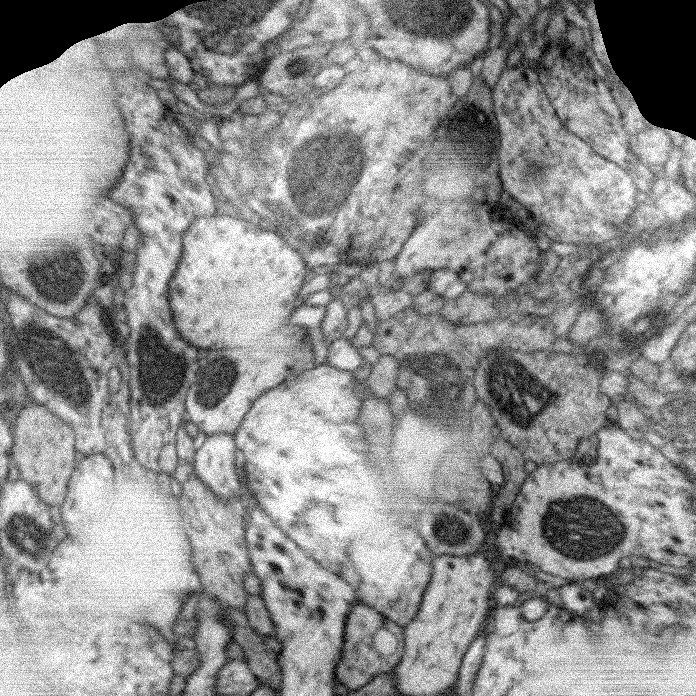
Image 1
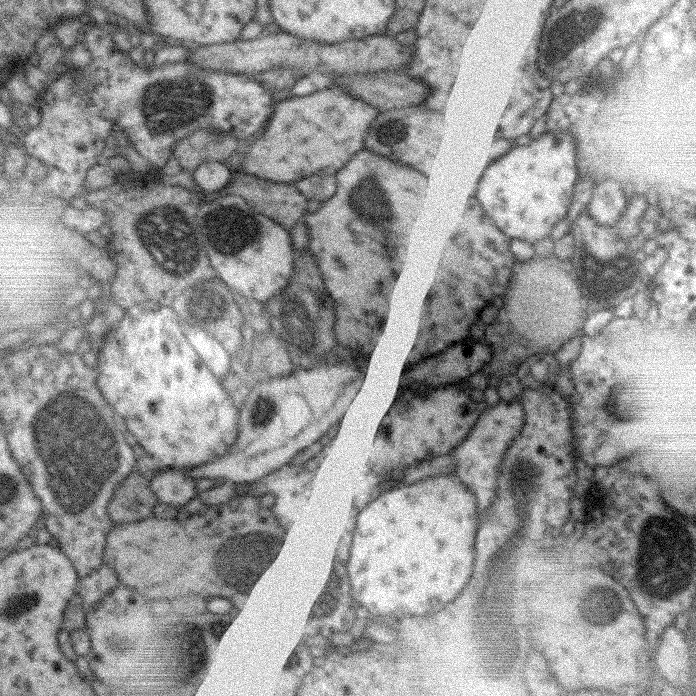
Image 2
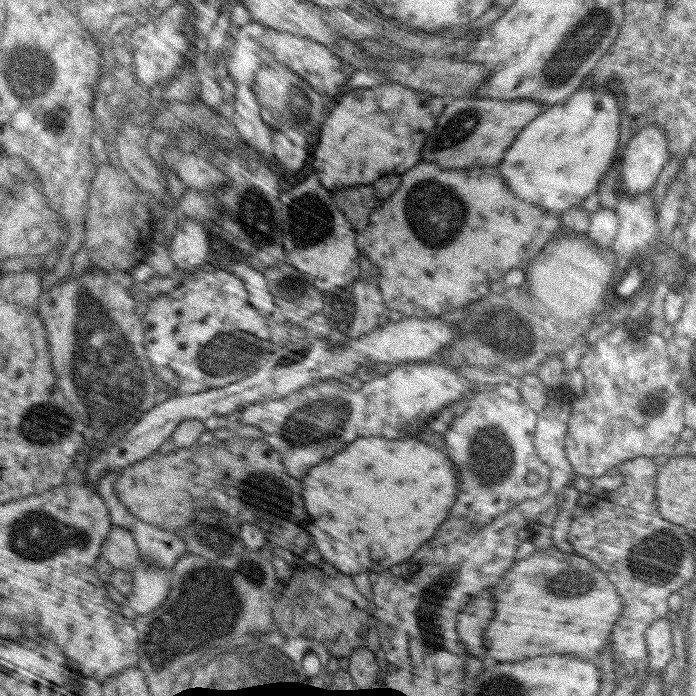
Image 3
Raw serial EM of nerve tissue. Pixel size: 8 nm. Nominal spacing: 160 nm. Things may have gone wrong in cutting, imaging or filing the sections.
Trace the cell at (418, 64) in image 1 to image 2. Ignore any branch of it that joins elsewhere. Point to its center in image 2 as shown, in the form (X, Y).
(123, 626)

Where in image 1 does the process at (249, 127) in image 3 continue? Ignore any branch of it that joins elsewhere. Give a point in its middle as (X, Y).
(570, 522)

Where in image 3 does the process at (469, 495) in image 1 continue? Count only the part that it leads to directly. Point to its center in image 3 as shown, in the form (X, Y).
(359, 204)

